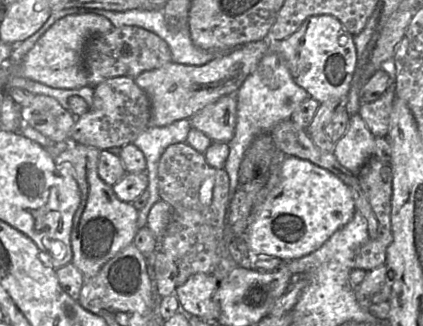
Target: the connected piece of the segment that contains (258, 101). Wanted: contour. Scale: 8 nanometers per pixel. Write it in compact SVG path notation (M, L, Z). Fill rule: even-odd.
M276 52L264 55L256 69L236 91L235 131L227 143L229 155L224 166L229 177L229 203L238 187L241 161L255 137L261 133L270 133L279 122L291 119L296 107L308 97L309 94L293 80L284 58Z

